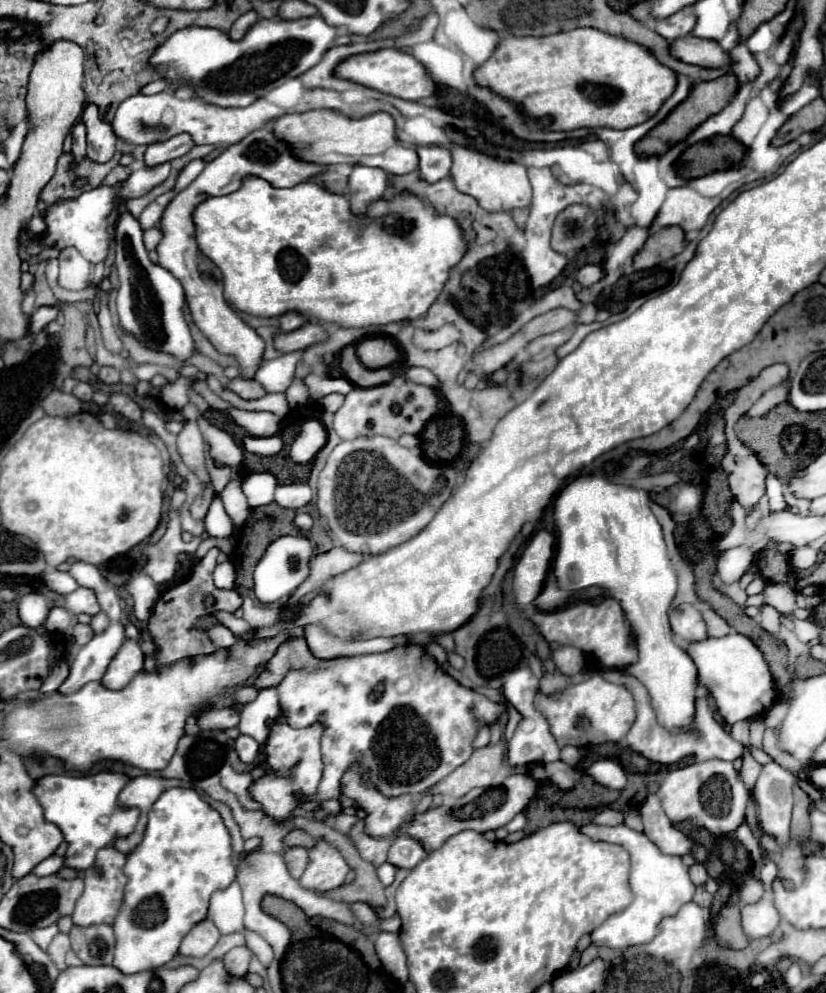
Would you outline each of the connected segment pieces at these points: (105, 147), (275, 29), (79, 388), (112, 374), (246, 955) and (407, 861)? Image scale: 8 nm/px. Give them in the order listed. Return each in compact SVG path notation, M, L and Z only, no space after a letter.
M86 104L82 122L86 124L88 132L88 158L94 162L108 162L116 152L116 136L110 124L100 120L96 104Z
M322 16L300 20L258 20L240 40L232 40L228 32L218 28L188 26L174 32L154 50L148 68L174 88L190 86L198 102L222 108L250 106L282 82L316 66L332 46L334 38L336 28L328 26Z
M78 382L72 394L74 394L76 398L80 398L82 402L90 402L90 400L92 400L92 394L94 394L94 388L92 388L88 382Z
M100 368L100 374L98 378L104 382L104 384L120 384L120 372L116 368Z
M236 946L224 956L224 962L234 976L244 976L248 972L250 958L252 958L252 950L248 946Z
M402 834L398 836L398 840L392 844L390 852L388 852L388 862L394 864L396 868L404 868L410 870L414 868L424 856L426 856L426 844L410 834Z

